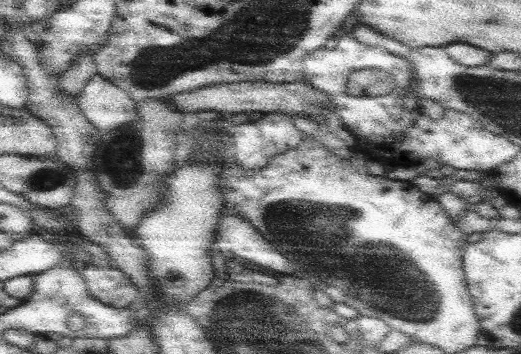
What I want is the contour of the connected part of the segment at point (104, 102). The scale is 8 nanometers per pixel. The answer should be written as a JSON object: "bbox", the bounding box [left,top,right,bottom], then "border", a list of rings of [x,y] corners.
{"bbox":[77,72,137,134],"border":[[[98,72],[82,88],[77,102],[102,134],[137,120],[137,104],[129,93]]]}

